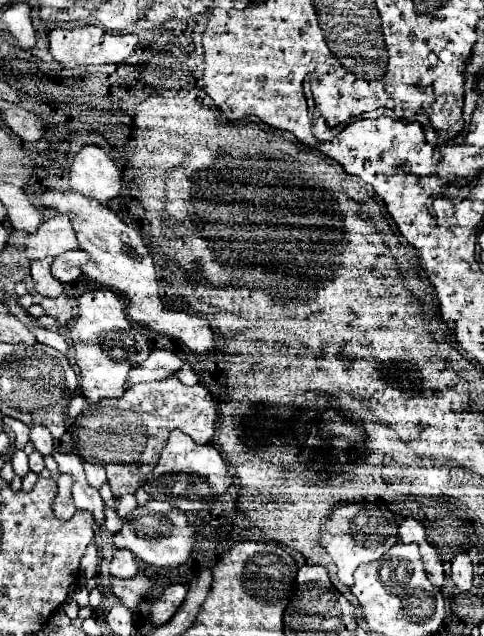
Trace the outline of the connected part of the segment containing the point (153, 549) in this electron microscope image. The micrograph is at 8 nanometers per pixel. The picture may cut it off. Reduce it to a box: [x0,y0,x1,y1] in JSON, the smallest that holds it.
[112,499,196,567]

